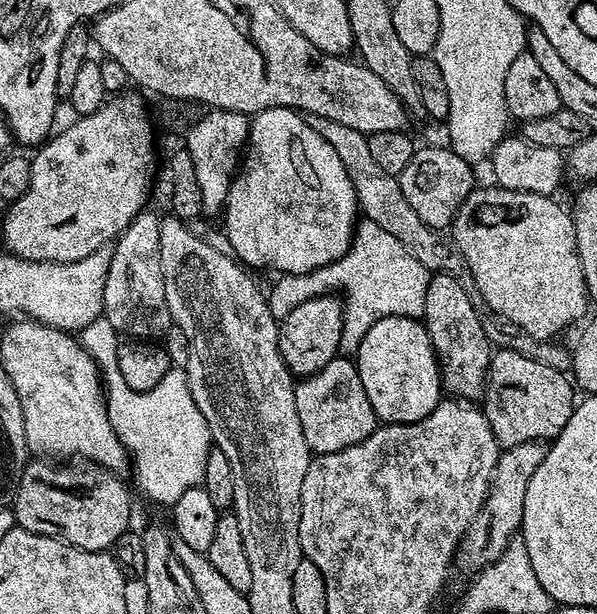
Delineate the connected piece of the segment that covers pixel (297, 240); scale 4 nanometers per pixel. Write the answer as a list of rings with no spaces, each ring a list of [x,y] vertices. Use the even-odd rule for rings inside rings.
[[[275,106],[269,110],[263,110],[263,112],[251,119],[248,128],[246,153],[243,155],[242,165],[236,171],[236,177],[232,180],[232,187],[224,205],[222,221],[224,221],[224,224],[222,223],[222,231],[228,238],[231,253],[245,267],[253,268],[252,266],[257,266],[260,270],[277,270],[275,273],[280,276],[285,274],[305,274],[314,268],[322,268],[323,266],[329,266],[332,262],[336,262],[350,248],[352,235],[358,221],[354,184],[350,184],[350,176],[346,176],[346,167],[342,165],[338,152],[334,152],[334,148],[330,148],[330,144],[326,144],[326,140],[322,140],[322,136],[318,136],[318,132],[314,132],[314,128],[310,128],[307,117],[303,113],[288,110],[285,106]]]

